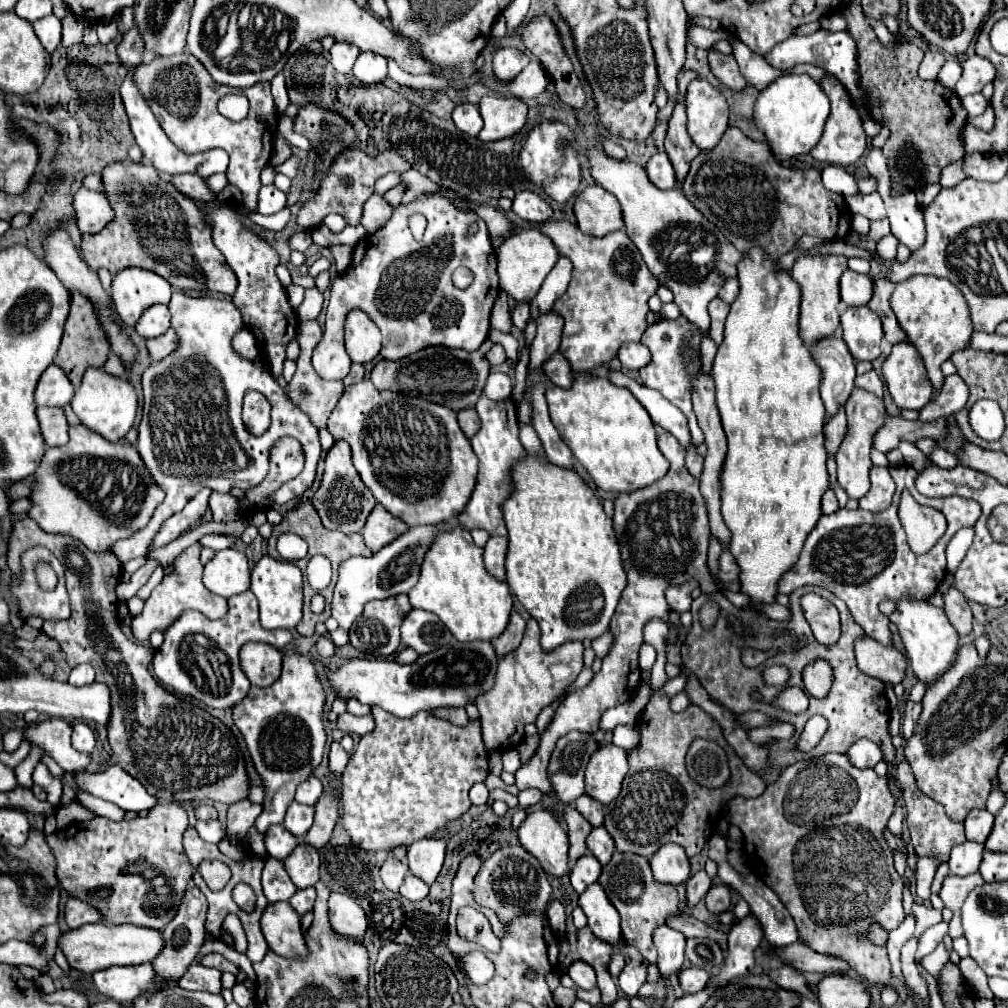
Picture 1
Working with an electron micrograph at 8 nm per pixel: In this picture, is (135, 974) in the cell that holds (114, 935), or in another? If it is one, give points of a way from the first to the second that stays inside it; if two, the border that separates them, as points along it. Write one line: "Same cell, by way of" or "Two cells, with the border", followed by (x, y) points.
Two cells, with the border (91, 974), (104, 969), (109, 969), (113, 966), (141, 965), (142, 963), (152, 962)

